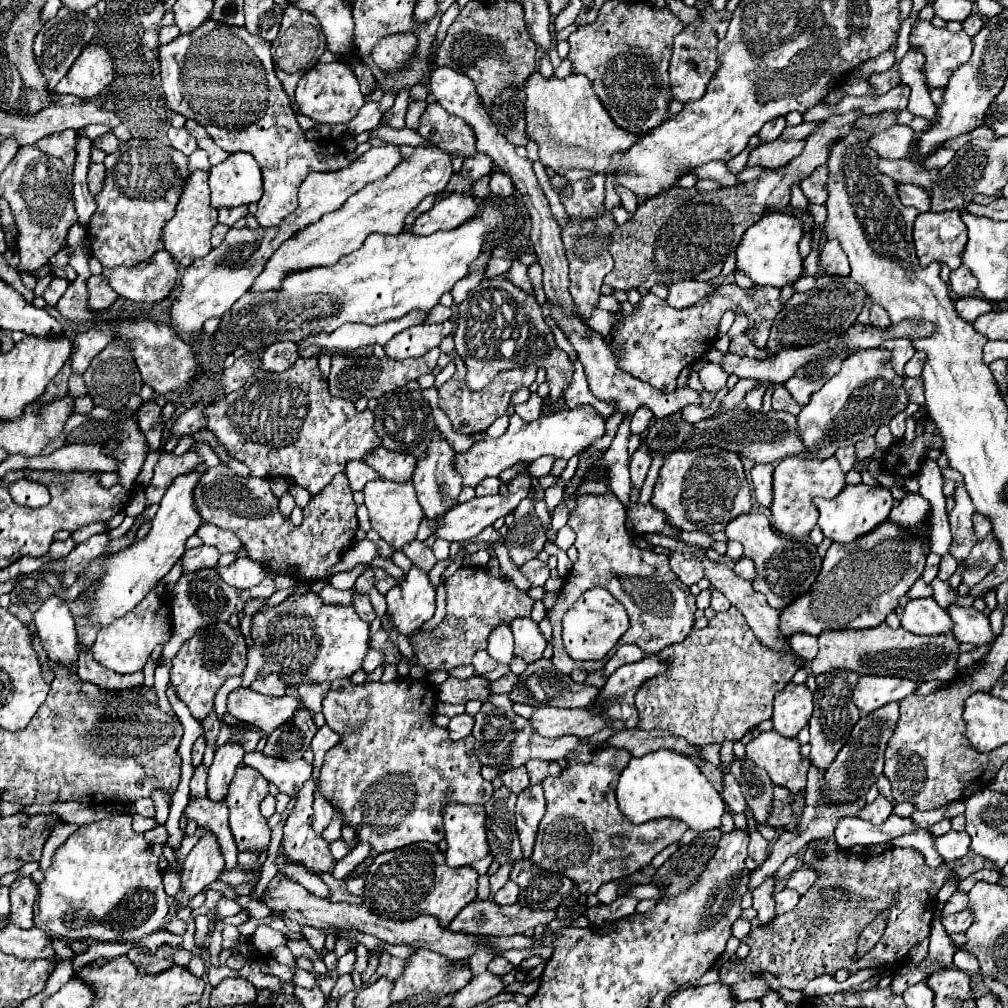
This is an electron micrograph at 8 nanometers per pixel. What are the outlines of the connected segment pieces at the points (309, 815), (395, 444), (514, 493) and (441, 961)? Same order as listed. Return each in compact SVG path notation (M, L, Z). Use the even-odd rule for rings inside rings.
M307 780L297 792L297 802L283 826L283 848L285 856L305 864L309 870L319 874L331 872L335 858L329 852L329 844L317 836L311 828L313 822L313 792L315 780Z
M403 388L395 392L387 392L377 400L377 408L373 410L373 414L375 414L375 432L381 438L381 446L393 452L413 454L415 458L423 456L423 450L431 440L431 428L435 428L435 424L431 416L431 408L423 400L421 392L409 392Z
M517 474L511 482L509 482L509 492L505 496L485 496L485 498L473 498L469 502L463 502L455 508L451 508L451 512L445 512L439 520L433 520L435 522L435 528L433 528L433 538L435 540L449 540L449 542L463 542L463 540L471 540L475 538L483 528L487 526L493 526L493 522L497 518L503 518L507 516L509 512L513 512L517 508L517 504L527 496L527 490L531 488L531 478L525 476L525 474Z
M417 948L405 964L403 974L395 980L395 988L391 992L391 1002L405 1002L413 996L417 996L417 1000L429 1000L431 996L439 996L441 992L449 994L449 992L457 992L461 990L469 980L473 978L469 968L453 968L451 960L445 960L445 956L425 950L425 948Z

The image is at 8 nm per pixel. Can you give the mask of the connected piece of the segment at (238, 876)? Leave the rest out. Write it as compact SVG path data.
M241 866L233 868L233 870L223 870L223 874L219 876L219 880L223 880L225 884L241 884L241 882L247 882L247 880L253 880L257 882L259 874L253 872L253 870L243 870Z

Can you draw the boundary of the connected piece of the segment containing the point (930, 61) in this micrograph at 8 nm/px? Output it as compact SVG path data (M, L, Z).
M917 20L911 36L909 36L911 50L921 50L925 56L923 74L927 80L927 88L945 88L951 72L967 62L971 56L971 38L961 30L957 34L949 32L947 28L935 28L927 20Z

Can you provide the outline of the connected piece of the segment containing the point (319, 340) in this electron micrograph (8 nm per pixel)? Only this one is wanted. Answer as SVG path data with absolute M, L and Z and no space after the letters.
M411 312L399 320L391 320L387 324L379 326L363 326L363 324L343 324L331 334L321 334L321 336L311 336L311 340L299 340L297 348L303 352L309 346L319 346L321 350L331 350L331 352L353 352L359 348L367 348L371 344L381 344L385 346L387 340L391 340L395 334L401 330L421 324L427 314L423 312Z

